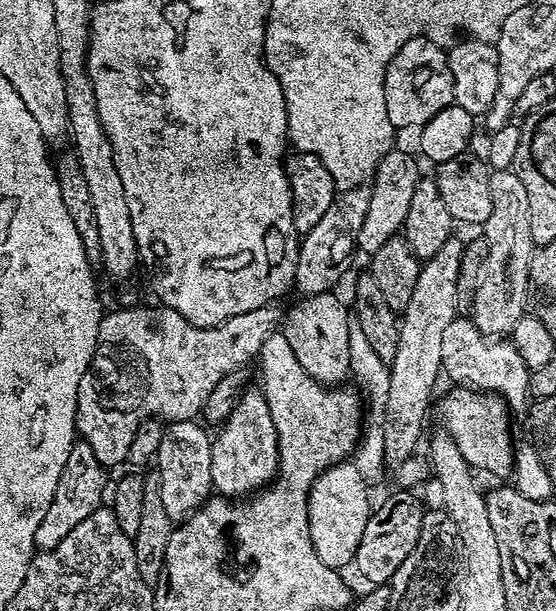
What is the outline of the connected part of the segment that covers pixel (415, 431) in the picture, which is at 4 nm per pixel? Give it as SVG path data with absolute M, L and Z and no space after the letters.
M453 235L442 243L439 251L434 251L420 266L418 283L414 283L414 295L410 295L410 303L406 303L400 317L400 334L398 335L398 355L390 362L390 399L386 399L384 412L384 458L394 467L402 464L408 457L417 452L420 436L424 433L424 416L428 413L428 404L432 401L432 388L436 380L442 377L442 338L446 327L455 321L458 314L458 267L462 259L465 242L459 241L459 236Z

